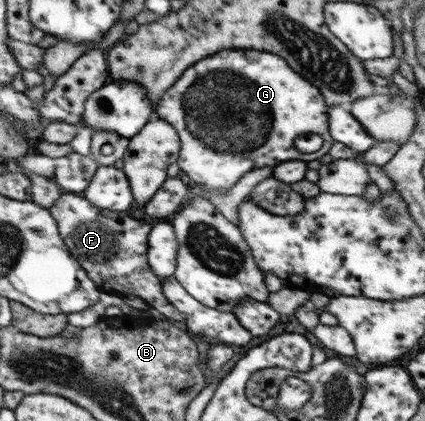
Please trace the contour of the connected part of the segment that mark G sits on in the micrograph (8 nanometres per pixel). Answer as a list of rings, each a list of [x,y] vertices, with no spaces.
[[[230,48],[203,57],[186,68],[181,76],[164,92],[154,108],[166,123],[178,132],[181,144],[178,161],[191,182],[212,191],[228,191],[252,168],[275,167],[277,162],[285,162],[285,150],[295,150],[295,138],[301,134],[319,134],[325,144],[313,154],[295,152],[291,159],[305,161],[318,160],[327,154],[335,142],[329,136],[327,112],[329,106],[315,86],[311,86],[303,76],[293,72],[287,61],[275,53],[258,49]]]

